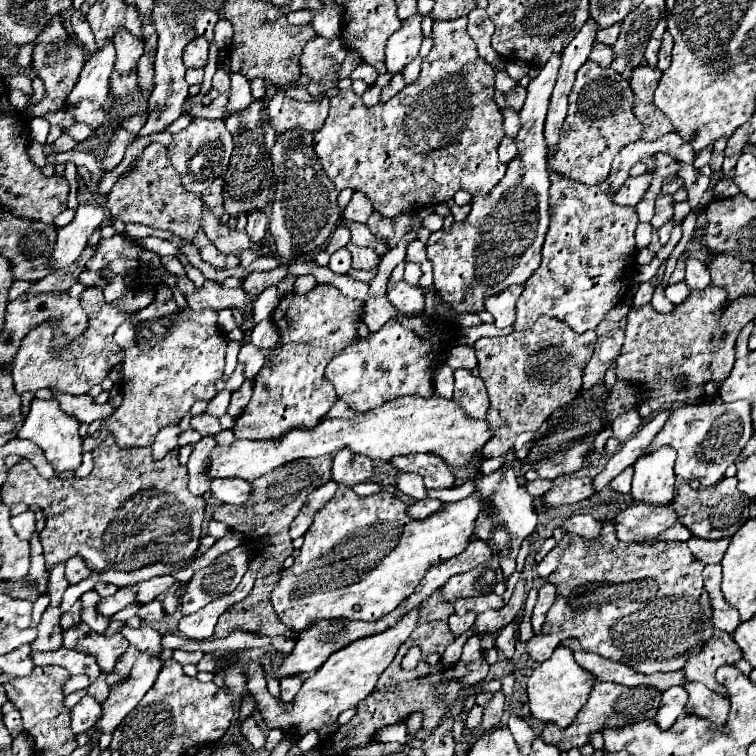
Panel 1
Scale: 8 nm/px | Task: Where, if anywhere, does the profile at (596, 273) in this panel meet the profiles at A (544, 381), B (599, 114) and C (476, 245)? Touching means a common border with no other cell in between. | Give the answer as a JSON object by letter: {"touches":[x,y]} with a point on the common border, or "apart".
{"A":{"touches":[557,319]},"B":{"touches":[601,180]},"C":{"touches":[547,228]}}

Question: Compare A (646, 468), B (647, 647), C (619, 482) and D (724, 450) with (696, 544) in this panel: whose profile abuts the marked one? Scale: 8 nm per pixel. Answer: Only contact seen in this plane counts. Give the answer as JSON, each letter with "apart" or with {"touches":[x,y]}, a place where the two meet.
{"A":"apart","B":{"touches":[694,555]},"C":"apart","D":"apart"}

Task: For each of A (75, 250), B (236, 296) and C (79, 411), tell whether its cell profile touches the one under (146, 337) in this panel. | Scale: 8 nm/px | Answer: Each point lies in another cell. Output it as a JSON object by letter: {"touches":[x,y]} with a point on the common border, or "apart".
{"A":"apart","B":{"touches":[202,309]},"C":{"touches":[111,414]}}

